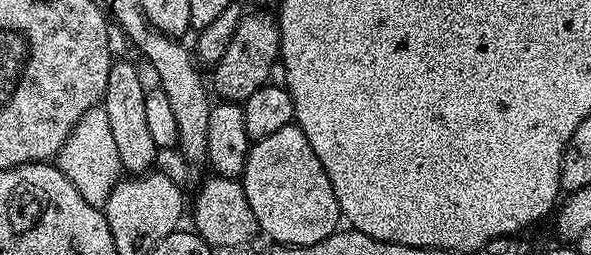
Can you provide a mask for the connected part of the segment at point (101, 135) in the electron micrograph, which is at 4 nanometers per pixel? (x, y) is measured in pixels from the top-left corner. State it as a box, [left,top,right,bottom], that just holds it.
[56,107,124,209]

